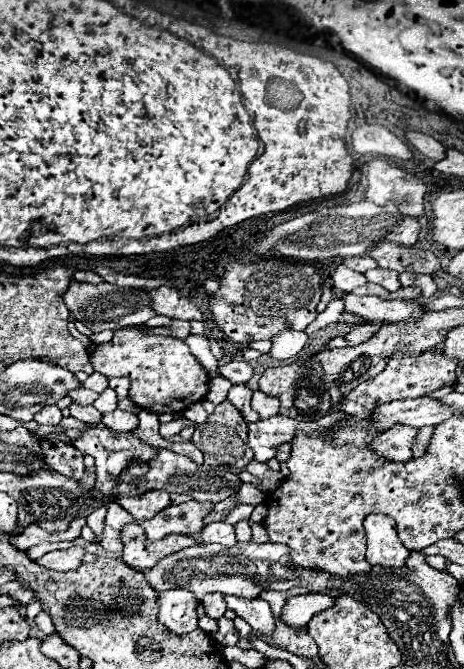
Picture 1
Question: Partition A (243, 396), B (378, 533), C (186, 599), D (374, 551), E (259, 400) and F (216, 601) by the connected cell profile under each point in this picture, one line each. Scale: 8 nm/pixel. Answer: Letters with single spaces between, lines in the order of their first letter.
A
B D
C
E
F

